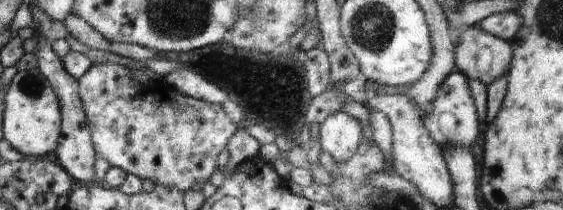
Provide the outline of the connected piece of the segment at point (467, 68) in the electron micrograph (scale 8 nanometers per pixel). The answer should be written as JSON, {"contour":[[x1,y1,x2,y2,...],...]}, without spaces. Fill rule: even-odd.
{"contour":[[468,26,454,41,455,70,485,85,507,74,512,62,509,41,475,26]]}

